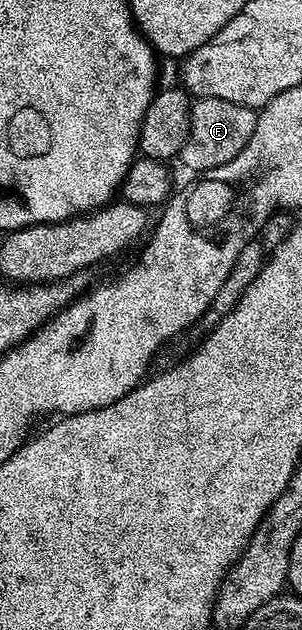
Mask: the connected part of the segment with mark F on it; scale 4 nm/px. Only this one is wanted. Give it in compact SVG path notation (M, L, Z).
M201 96L192 100L190 130L186 142L180 148L178 157L192 174L203 174L218 166L226 166L230 158L238 158L250 142L256 125L257 109L238 106L238 102L226 102L226 98L206 98Z

